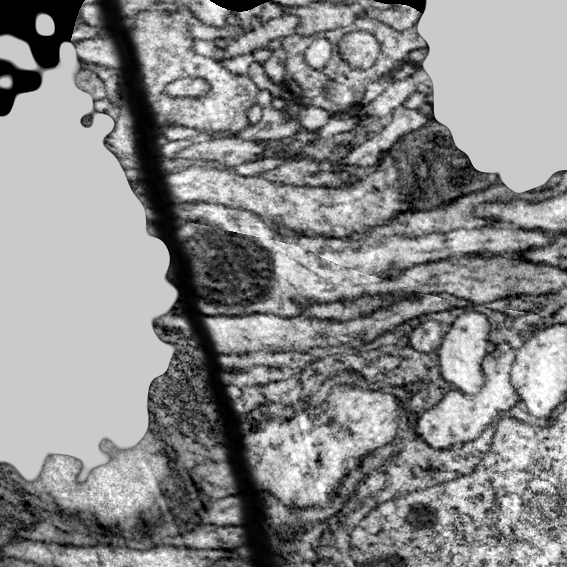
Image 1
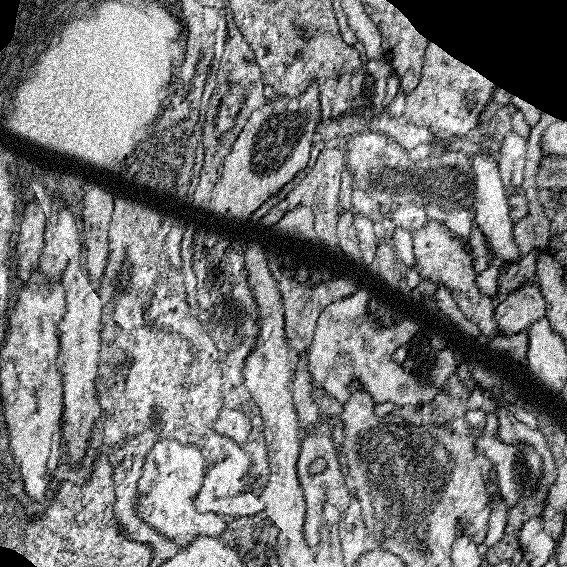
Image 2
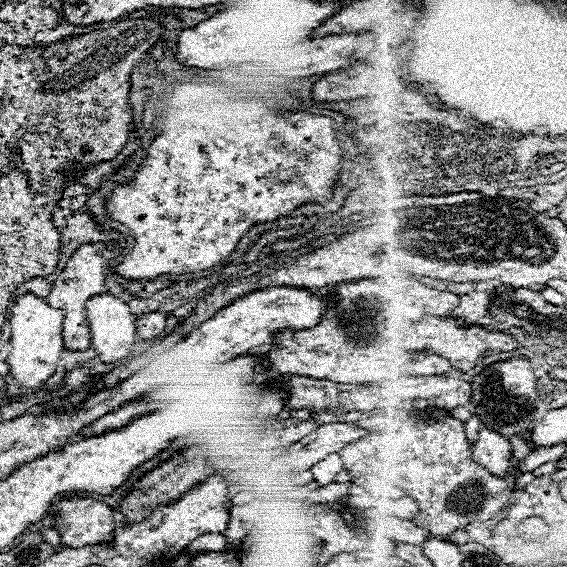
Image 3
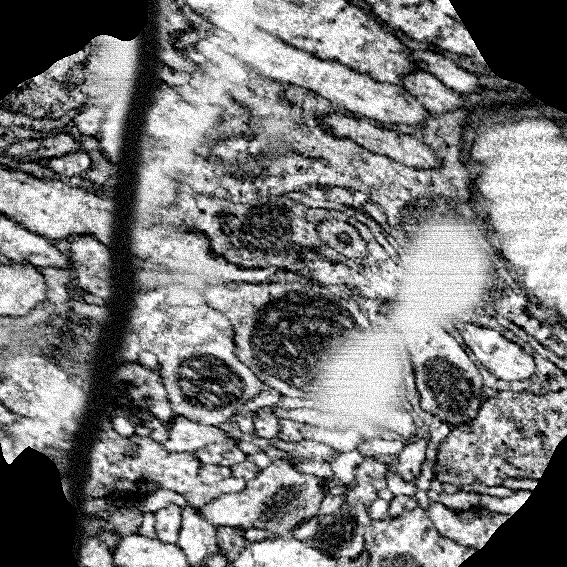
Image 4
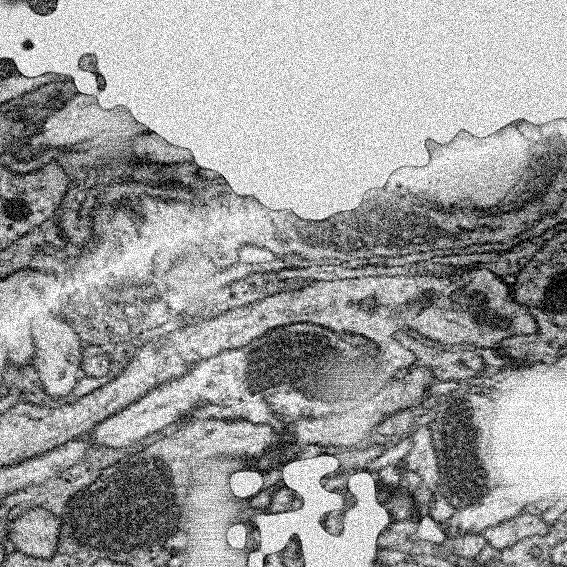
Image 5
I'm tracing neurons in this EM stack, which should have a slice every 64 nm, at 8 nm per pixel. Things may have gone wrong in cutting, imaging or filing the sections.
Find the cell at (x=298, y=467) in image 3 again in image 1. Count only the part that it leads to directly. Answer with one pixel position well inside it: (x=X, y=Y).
(x=232, y=152)

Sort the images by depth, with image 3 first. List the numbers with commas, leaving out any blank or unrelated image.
3, 1, 5, 2, 4

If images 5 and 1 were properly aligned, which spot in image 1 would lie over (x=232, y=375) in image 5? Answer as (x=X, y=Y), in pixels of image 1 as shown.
(x=292, y=288)

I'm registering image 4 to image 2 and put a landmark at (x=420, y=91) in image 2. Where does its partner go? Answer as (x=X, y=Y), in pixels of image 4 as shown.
(x=431, y=530)

